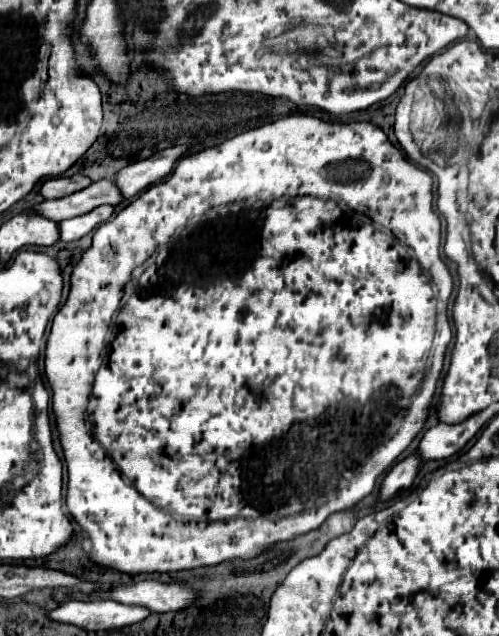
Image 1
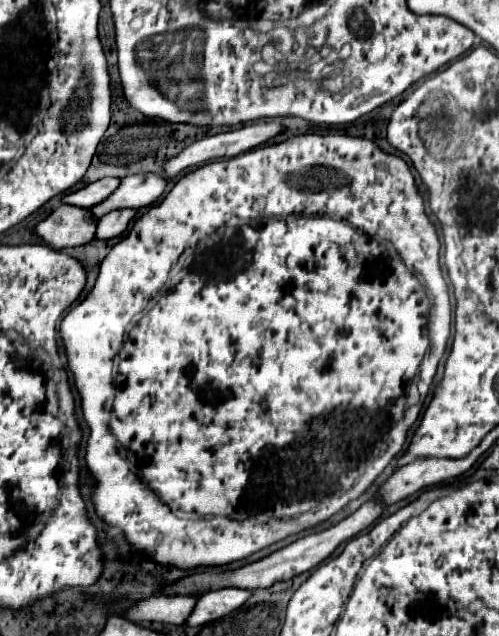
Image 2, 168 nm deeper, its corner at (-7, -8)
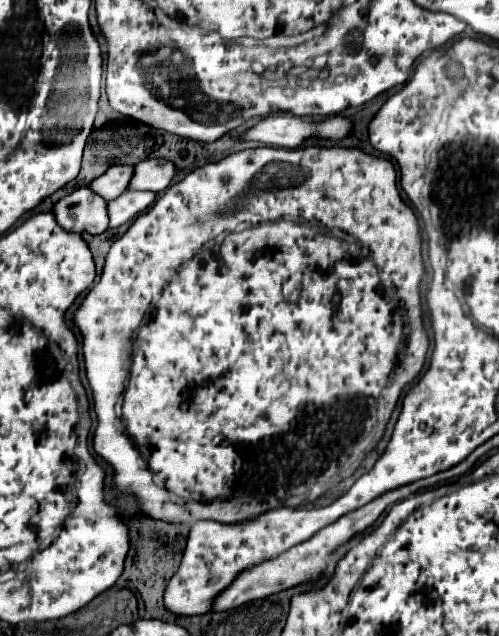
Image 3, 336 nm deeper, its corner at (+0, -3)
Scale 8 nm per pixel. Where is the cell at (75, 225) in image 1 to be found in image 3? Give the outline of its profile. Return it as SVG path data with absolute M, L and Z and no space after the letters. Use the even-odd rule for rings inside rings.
M123 192L117 200L109 202L109 228L117 228L133 220L139 212L147 210L153 200L153 192Z

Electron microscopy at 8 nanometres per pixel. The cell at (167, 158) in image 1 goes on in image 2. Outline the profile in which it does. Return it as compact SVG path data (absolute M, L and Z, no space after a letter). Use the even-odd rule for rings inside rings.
M262 121L262 123L254 123L254 125L244 125L240 129L232 129L226 133L218 133L212 137L204 137L204 139L192 143L190 147L186 147L180 155L166 161L166 165L164 165L166 179L172 179L178 171L182 171L186 167L202 165L212 159L236 157L244 151L250 151L258 145L268 143L270 139L274 139L276 135L280 135L284 131L286 131L286 127L276 121L268 121L268 123Z

